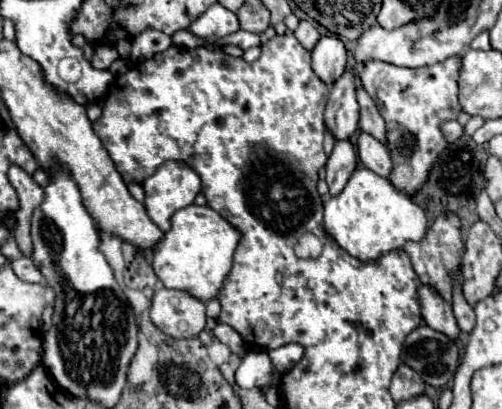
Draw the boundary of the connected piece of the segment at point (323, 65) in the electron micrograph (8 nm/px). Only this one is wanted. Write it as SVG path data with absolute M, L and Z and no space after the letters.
M323 35L311 49L311 59L313 59L313 71L327 85L333 85L333 81L337 81L337 77L341 77L341 73L345 71L347 51L337 35Z

